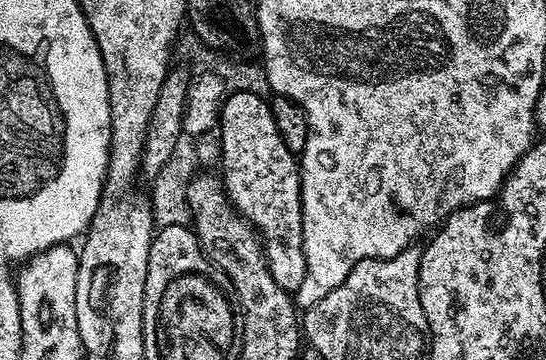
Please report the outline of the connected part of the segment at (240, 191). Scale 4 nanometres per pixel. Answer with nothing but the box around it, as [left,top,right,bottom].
[219,91,307,295]

